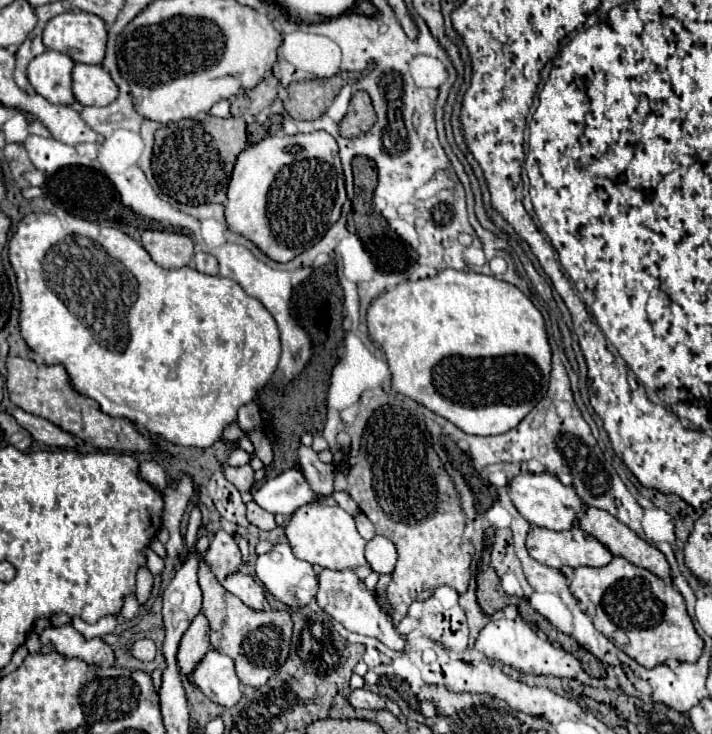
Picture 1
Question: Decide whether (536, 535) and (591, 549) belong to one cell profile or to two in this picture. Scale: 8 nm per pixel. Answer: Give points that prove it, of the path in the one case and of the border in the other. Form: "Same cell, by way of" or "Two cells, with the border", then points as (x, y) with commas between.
Same cell, by way of (563, 552)

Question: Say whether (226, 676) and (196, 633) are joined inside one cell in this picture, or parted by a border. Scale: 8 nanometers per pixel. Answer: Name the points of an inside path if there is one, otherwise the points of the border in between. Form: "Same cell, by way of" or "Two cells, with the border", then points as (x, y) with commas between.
Two cells, with the border (188, 678), (190, 673), (194, 671), (194, 667), (200, 663), (200, 659), (203, 659), (209, 648), (211, 648)

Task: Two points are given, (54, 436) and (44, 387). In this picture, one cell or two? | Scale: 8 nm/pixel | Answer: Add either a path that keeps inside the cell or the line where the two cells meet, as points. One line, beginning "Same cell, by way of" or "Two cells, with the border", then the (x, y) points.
Two cells, with the border (21, 409), (32, 413), (32, 415), (43, 417), (50, 421), (50, 423), (54, 423), (54, 425), (63, 429), (66, 433), (70, 433), (76, 441)

